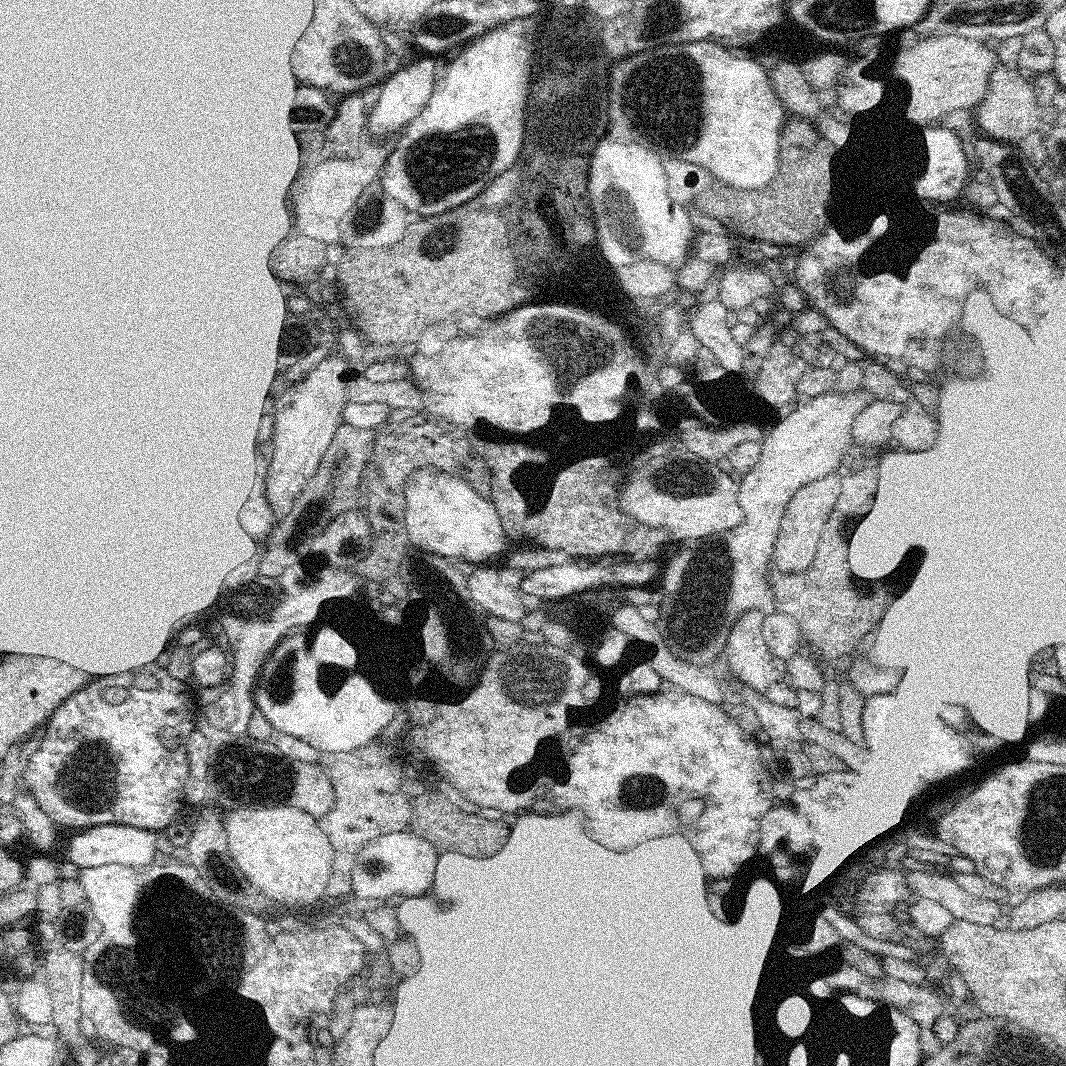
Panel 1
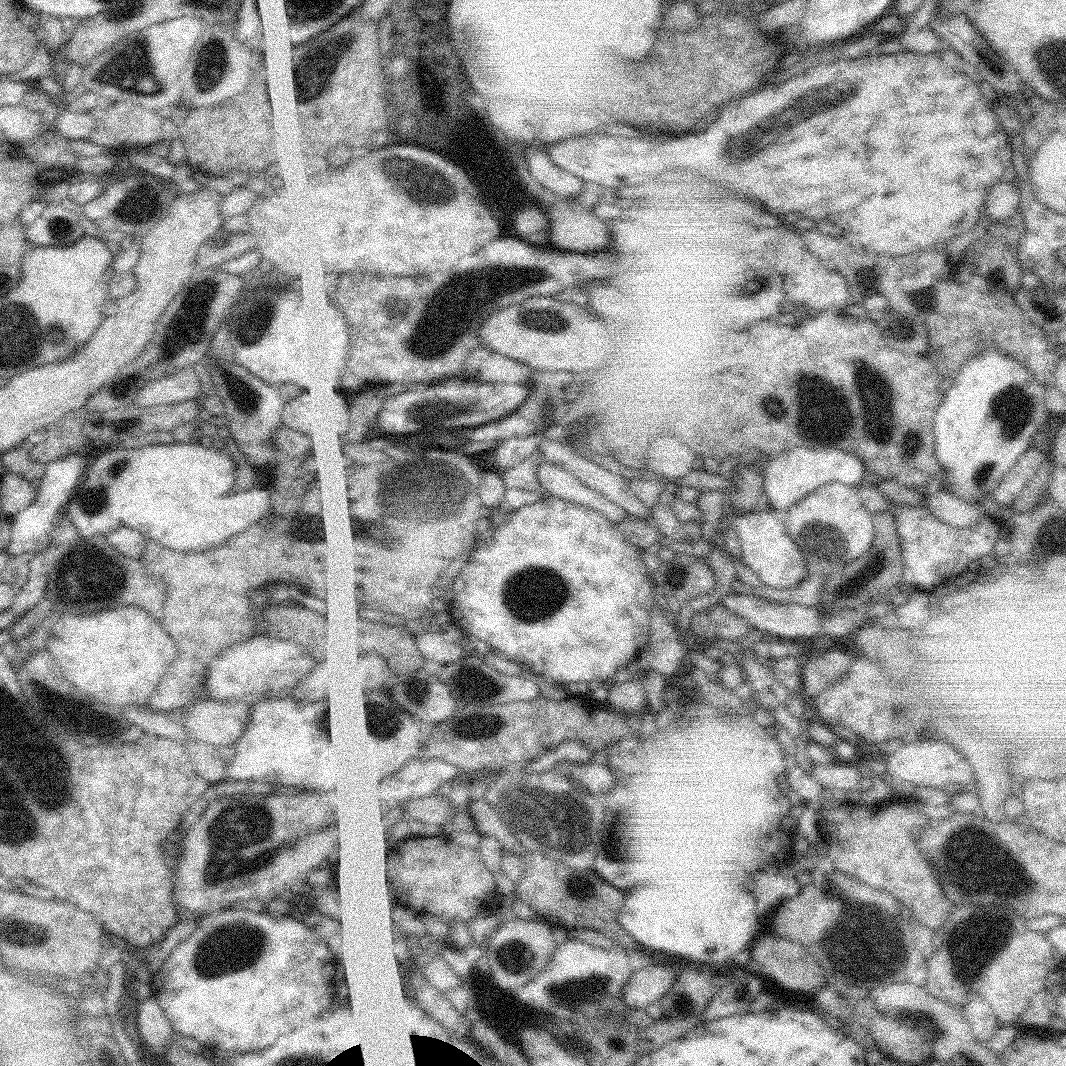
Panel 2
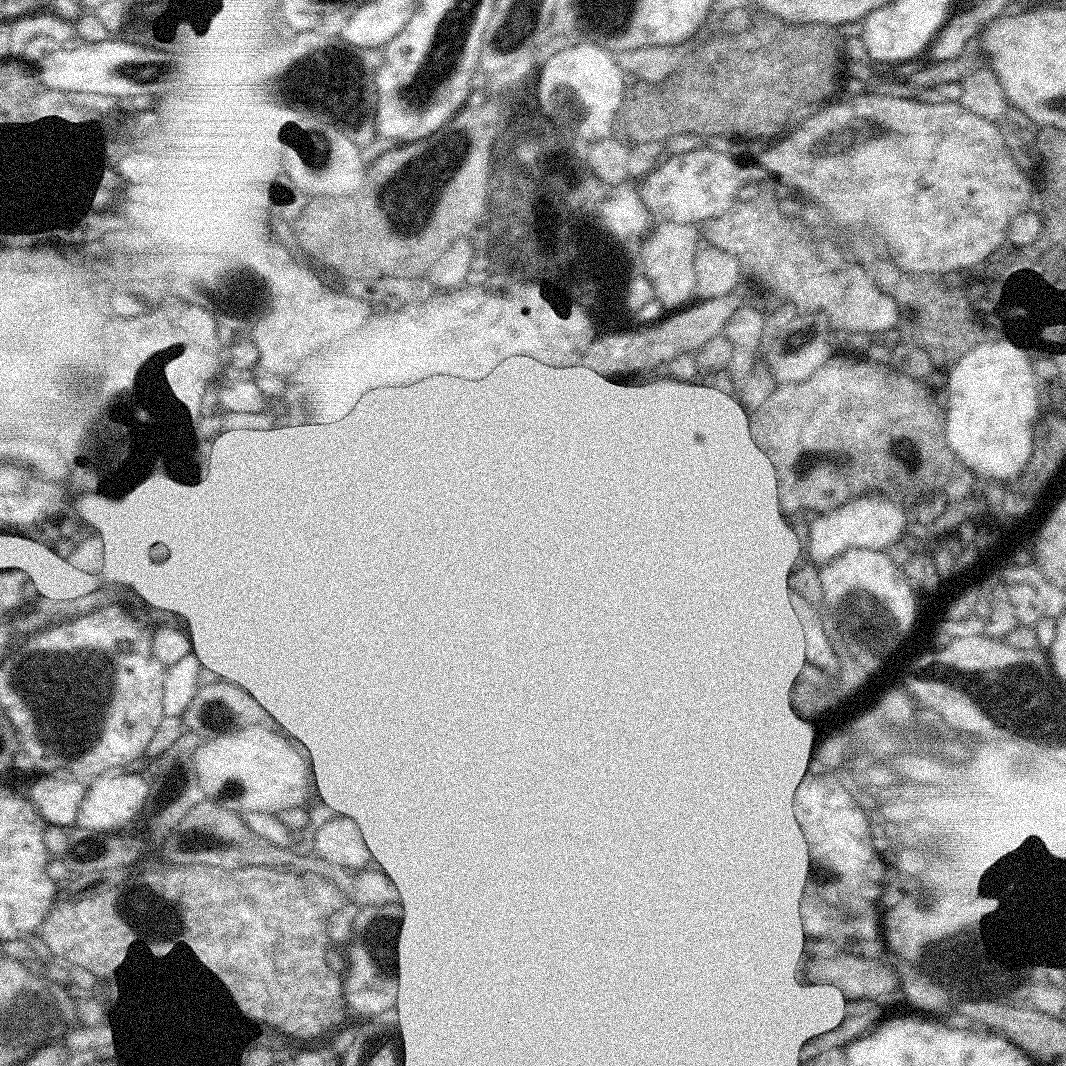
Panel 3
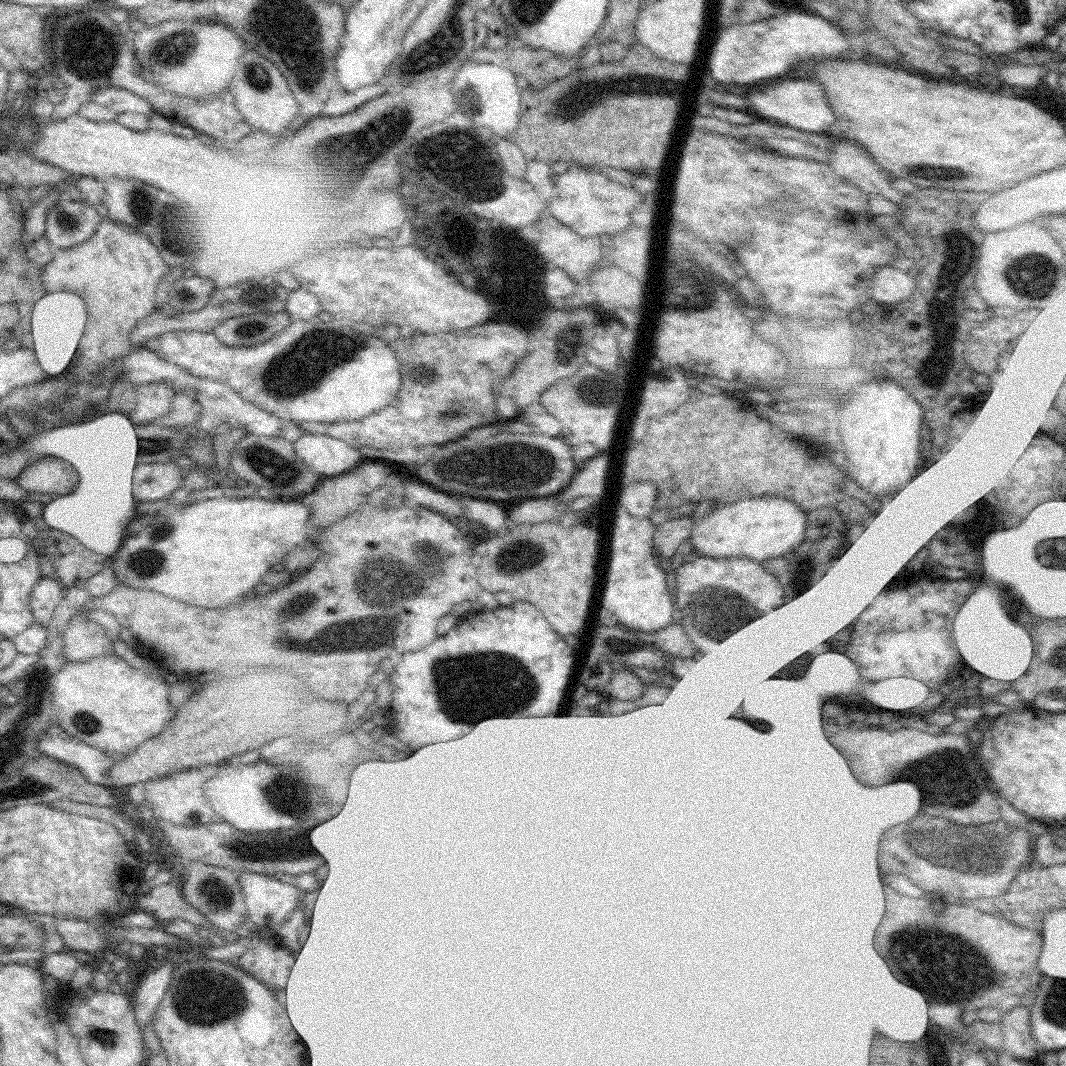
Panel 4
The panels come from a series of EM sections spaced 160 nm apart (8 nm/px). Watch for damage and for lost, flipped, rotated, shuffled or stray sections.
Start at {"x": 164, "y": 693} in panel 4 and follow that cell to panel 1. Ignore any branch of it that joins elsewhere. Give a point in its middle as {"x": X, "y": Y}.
{"x": 285, "y": 853}

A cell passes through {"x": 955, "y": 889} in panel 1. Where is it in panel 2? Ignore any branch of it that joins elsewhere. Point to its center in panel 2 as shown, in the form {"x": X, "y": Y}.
{"x": 843, "y": 777}

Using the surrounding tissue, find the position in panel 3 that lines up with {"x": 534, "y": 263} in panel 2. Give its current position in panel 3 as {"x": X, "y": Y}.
{"x": 636, "y": 360}

